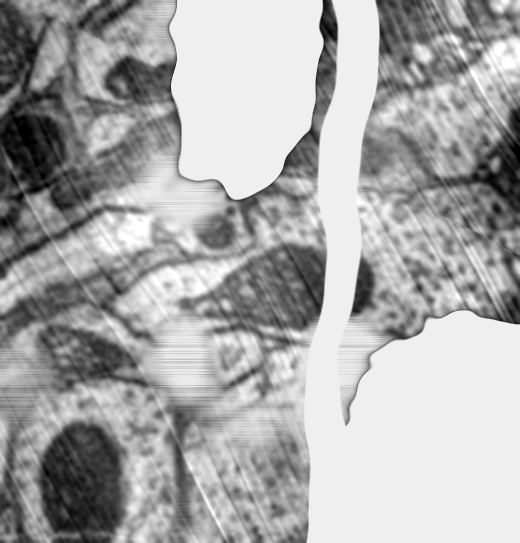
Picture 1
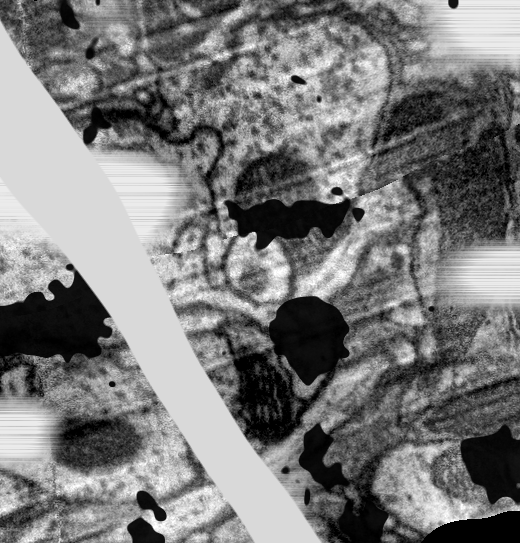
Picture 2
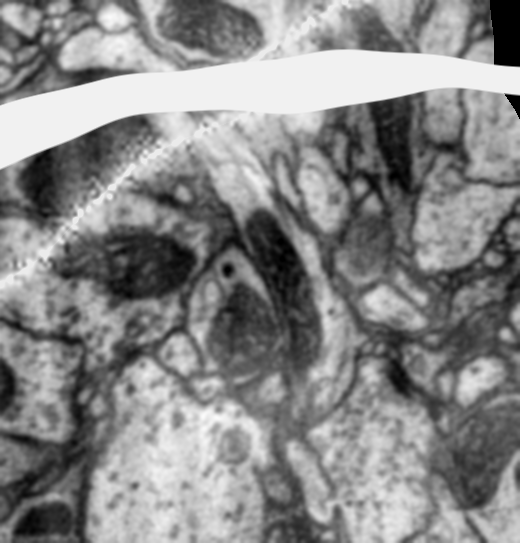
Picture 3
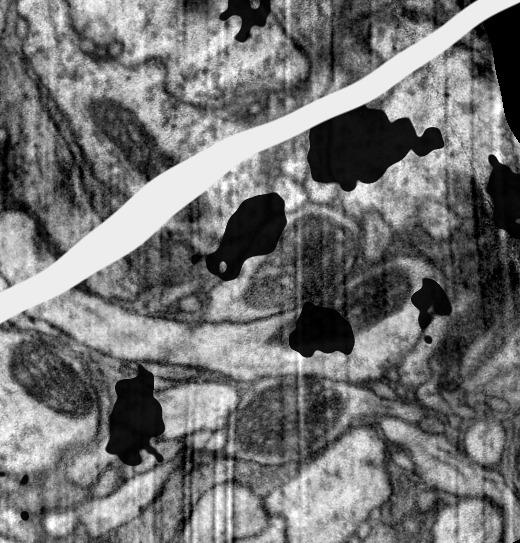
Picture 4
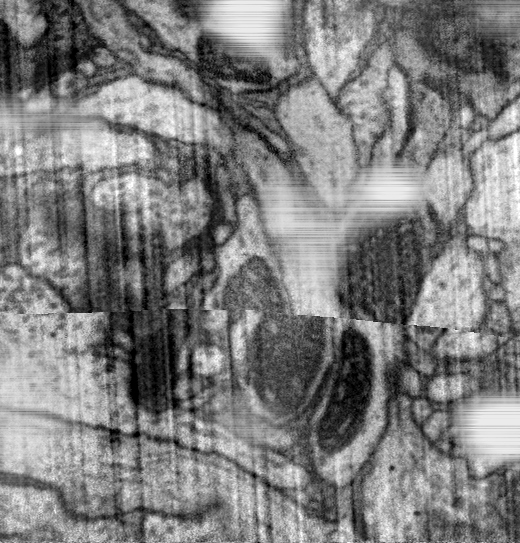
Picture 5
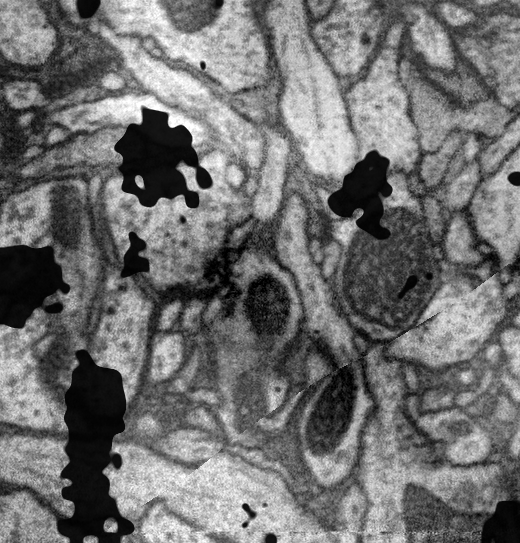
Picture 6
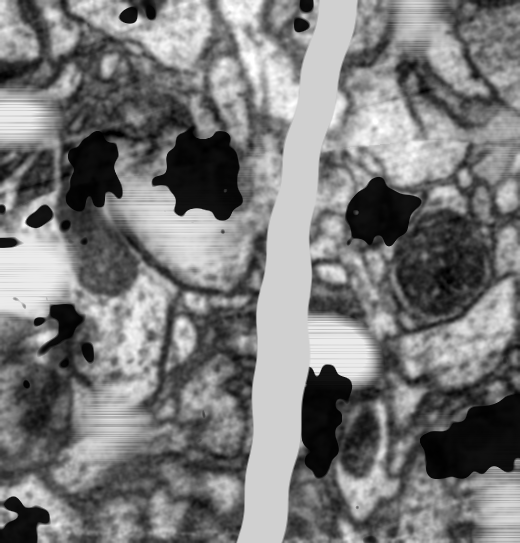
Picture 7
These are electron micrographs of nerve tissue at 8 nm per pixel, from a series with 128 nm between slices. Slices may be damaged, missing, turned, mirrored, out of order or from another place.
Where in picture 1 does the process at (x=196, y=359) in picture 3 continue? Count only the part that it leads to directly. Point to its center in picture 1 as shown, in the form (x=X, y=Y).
(x=234, y=398)

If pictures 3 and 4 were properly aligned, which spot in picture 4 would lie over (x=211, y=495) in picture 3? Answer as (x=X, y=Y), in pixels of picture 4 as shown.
(x=420, y=164)

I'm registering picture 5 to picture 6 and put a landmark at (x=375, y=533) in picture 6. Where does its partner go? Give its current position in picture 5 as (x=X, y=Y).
(x=384, y=542)

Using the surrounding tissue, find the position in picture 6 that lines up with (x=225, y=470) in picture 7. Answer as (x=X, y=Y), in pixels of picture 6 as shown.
(x=234, y=469)

